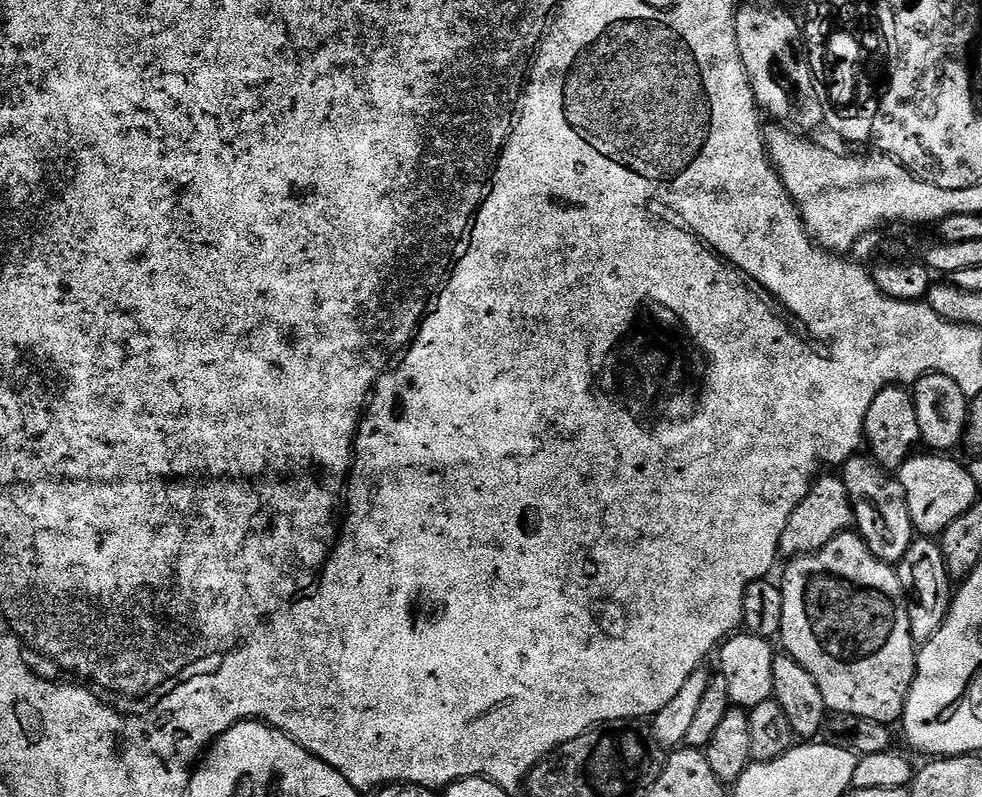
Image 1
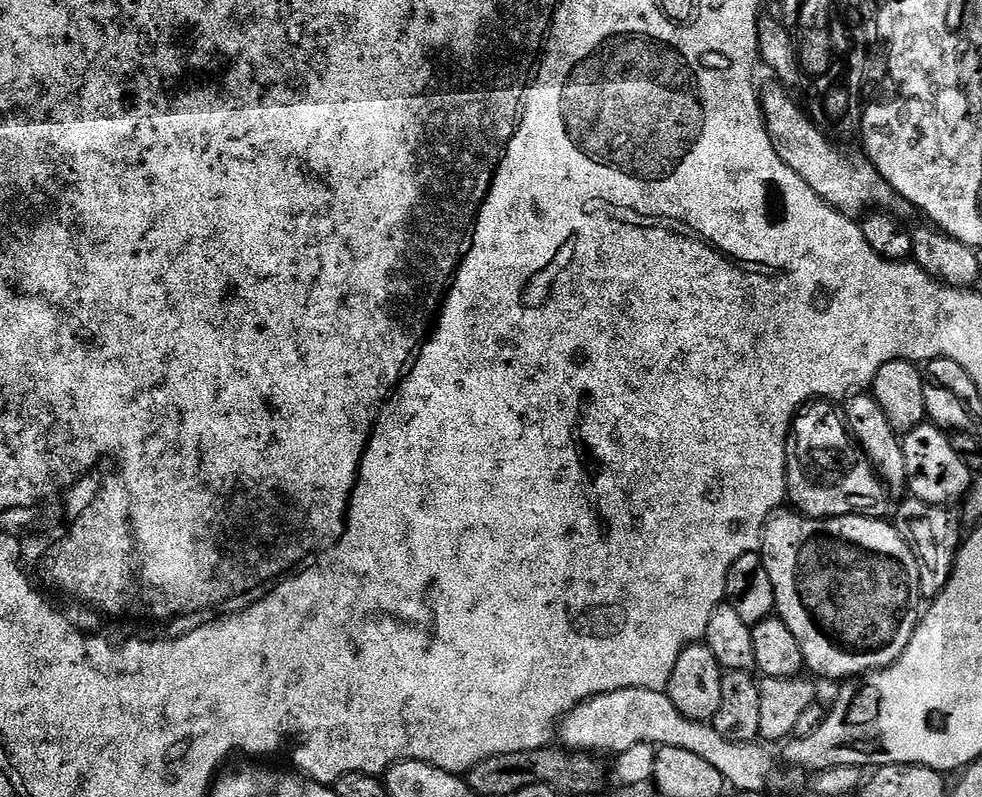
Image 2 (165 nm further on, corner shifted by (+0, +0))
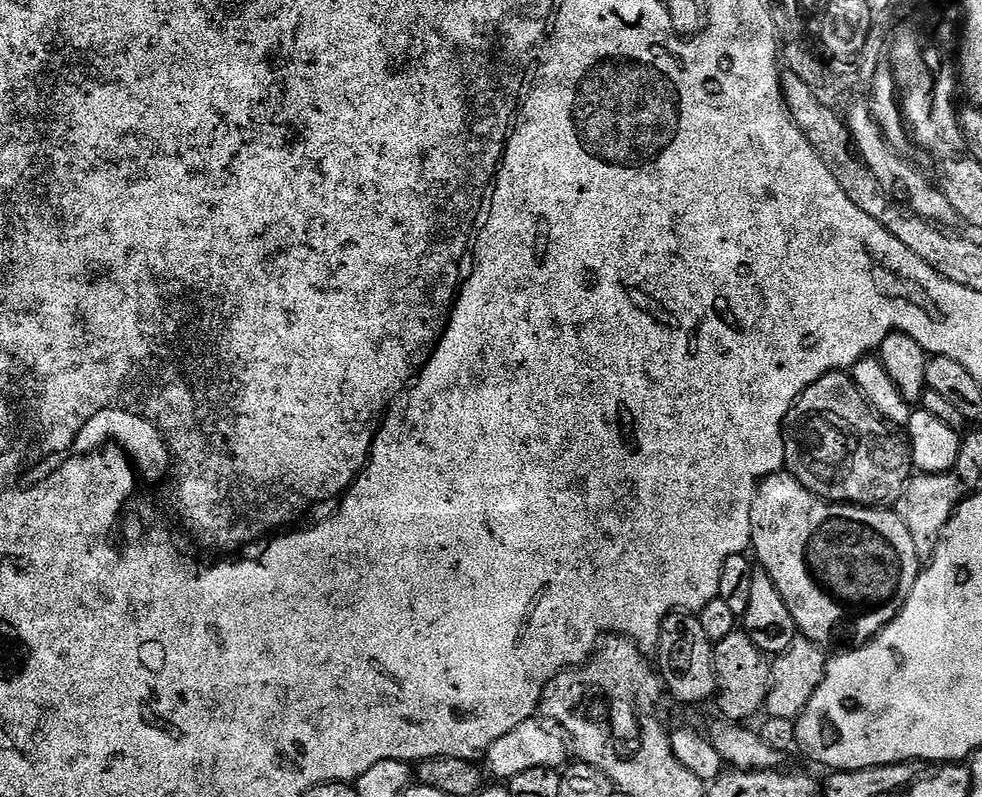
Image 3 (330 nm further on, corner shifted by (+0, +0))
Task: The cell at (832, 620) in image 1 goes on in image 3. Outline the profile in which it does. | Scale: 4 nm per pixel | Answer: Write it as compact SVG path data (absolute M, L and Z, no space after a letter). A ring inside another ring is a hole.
M786 470L761 480L756 487L750 506L750 526L752 527L751 551L756 552L755 563L763 568L766 574L770 574L774 586L778 586L778 594L782 594L782 602L790 606L790 614L796 623L797 633L821 646L828 646L831 640L841 640L844 646L859 646L868 643L869 640L875 640L877 634L899 614L901 606L906 602L914 582L922 571L922 557L916 551L914 538L910 538L910 530L906 530L906 522L902 522L902 518L896 511L888 508L865 508L854 504L825 502L810 490L806 490L802 482L795 480Z

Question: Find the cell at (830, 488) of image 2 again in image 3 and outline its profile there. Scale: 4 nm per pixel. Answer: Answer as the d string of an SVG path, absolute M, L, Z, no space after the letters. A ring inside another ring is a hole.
M847 371L828 372L811 384L788 411L784 420L784 467L806 490L825 502L854 504L865 508L888 508L904 492L914 475L912 449L899 431L893 430L857 390Z

